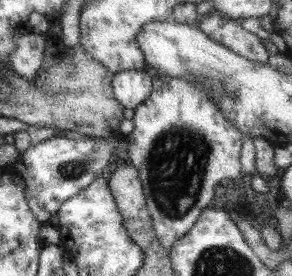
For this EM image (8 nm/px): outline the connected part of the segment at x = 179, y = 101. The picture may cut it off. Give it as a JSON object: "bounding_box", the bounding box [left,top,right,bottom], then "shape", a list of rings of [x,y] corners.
{"bounding_box":[126,74,244,252],"shape":[[[159,74],[153,77],[152,88],[148,98],[134,108],[134,129],[128,134],[130,146],[126,154],[128,162],[139,172],[154,233],[170,252],[172,244],[194,227],[201,211],[214,200],[215,188],[241,179],[244,171],[240,165],[240,151],[244,133],[234,127],[234,122],[224,119],[220,107],[202,89],[202,84],[191,77],[183,79]]]}

